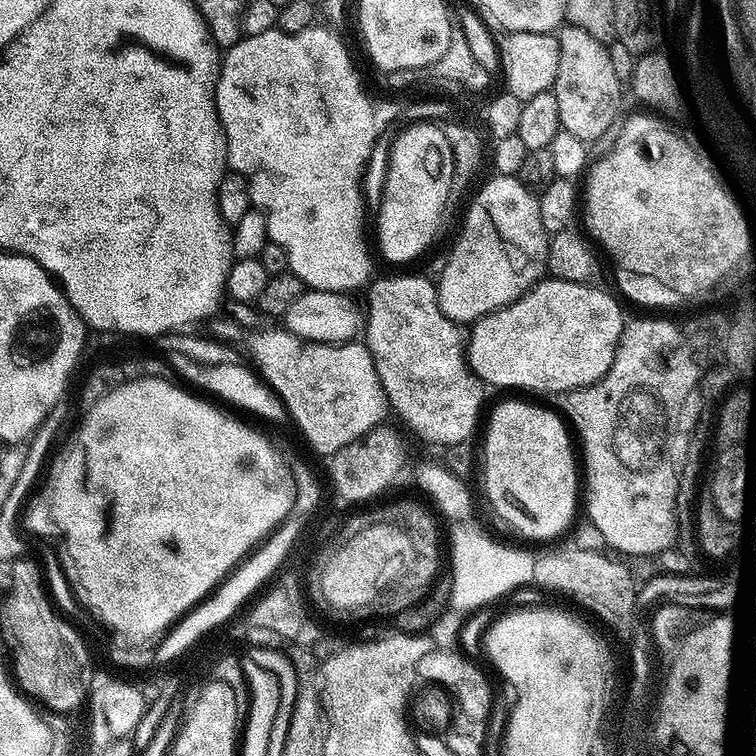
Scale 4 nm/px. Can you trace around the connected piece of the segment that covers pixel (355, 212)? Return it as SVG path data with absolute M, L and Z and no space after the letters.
M311 26L300 33L286 33L279 30L244 36L232 48L223 53L220 65L220 77L216 83L216 113L226 138L228 168L235 175L243 176L248 184L248 193L252 199L252 208L264 213L268 227L268 239L271 243L286 250L288 267L309 289L318 292L337 292L352 294L355 288L363 289L369 283L372 272L372 260L368 257L368 244L364 241L364 200L360 197L360 179L364 176L364 167L372 156L372 147L376 144L378 133L378 113L372 109L364 88L360 85L360 76L344 49L344 44L328 28Z

